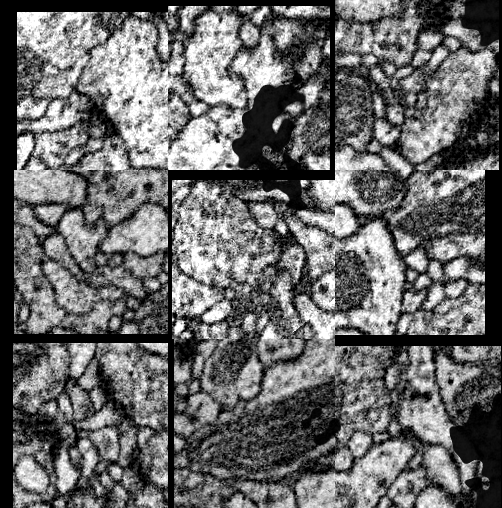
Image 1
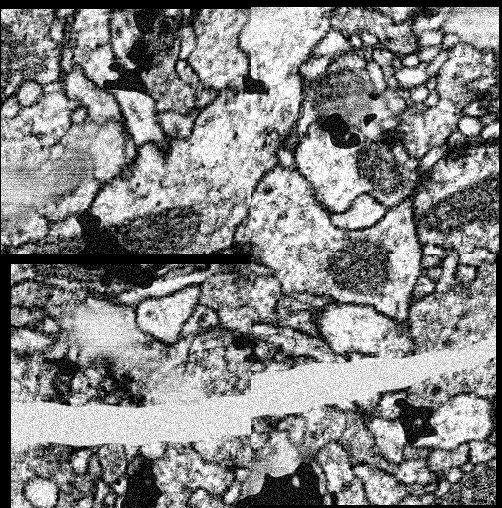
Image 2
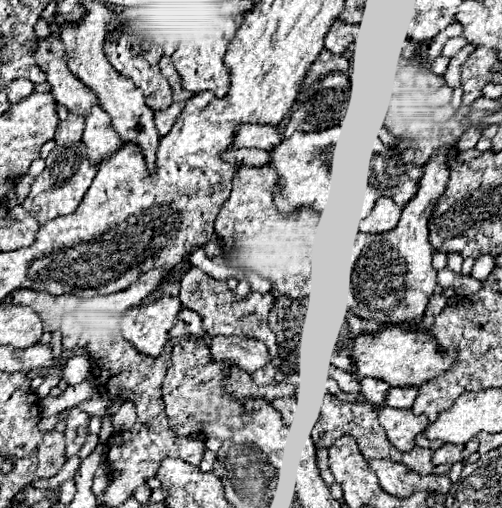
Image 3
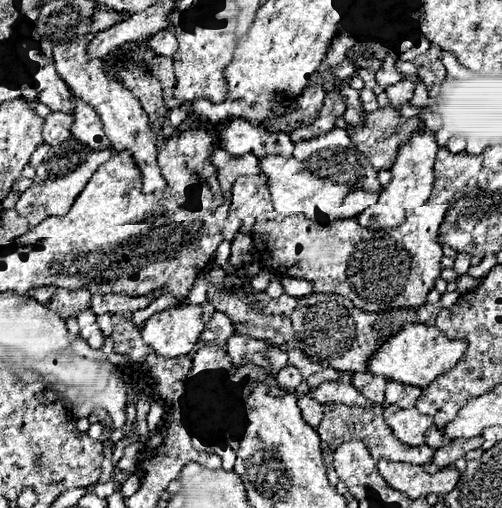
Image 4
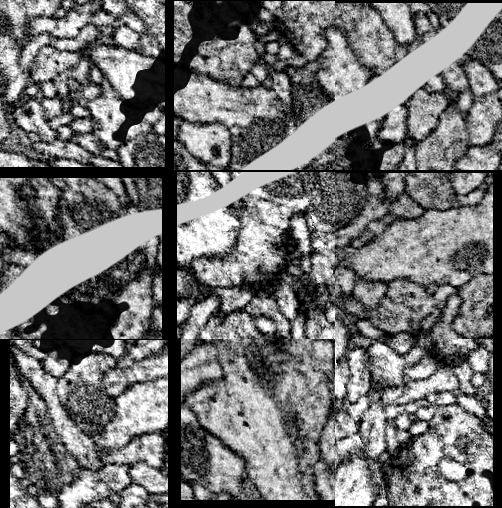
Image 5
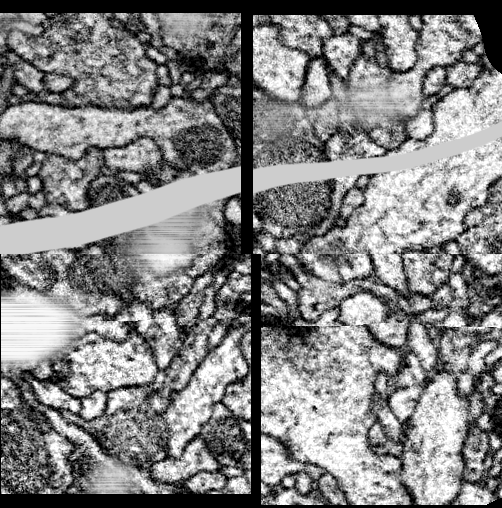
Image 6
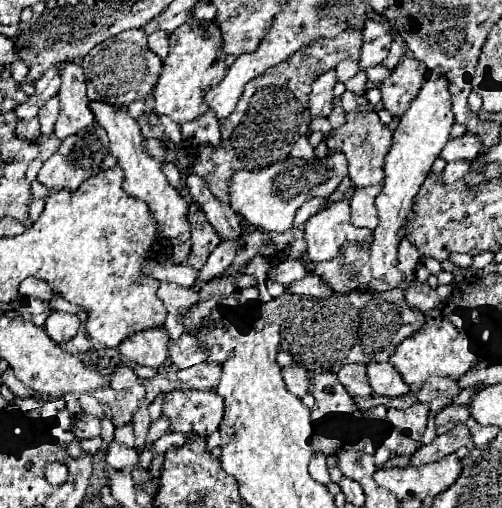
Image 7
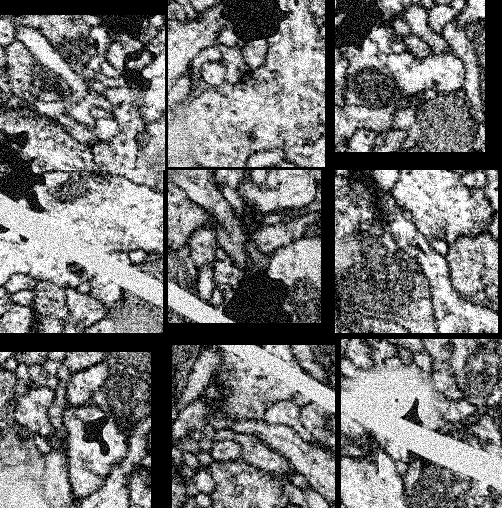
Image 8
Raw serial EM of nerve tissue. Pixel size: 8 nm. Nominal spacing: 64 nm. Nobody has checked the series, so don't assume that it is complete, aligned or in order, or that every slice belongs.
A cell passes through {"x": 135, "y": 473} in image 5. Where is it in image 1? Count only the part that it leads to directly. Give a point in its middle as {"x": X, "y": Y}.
{"x": 403, "y": 493}

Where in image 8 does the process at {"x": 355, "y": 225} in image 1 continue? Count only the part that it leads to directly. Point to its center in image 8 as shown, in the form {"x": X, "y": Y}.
{"x": 287, "y": 413}

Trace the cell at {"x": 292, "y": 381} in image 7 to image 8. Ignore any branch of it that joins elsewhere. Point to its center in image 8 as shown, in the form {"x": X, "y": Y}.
{"x": 105, "y": 286}

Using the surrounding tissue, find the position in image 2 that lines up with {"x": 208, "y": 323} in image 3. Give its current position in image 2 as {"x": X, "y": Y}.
{"x": 228, "y": 319}

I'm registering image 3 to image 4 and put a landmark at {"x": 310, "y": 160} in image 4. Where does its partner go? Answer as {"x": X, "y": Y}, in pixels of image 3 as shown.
{"x": 304, "y": 154}

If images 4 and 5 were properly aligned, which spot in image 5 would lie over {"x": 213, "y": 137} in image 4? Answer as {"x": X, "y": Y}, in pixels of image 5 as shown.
{"x": 140, "y": 315}

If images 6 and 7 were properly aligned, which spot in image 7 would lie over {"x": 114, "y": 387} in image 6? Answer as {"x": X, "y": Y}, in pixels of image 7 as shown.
{"x": 169, "y": 68}

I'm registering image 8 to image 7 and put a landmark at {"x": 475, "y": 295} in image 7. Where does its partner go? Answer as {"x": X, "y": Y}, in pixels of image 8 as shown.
{"x": 146, "y": 495}

